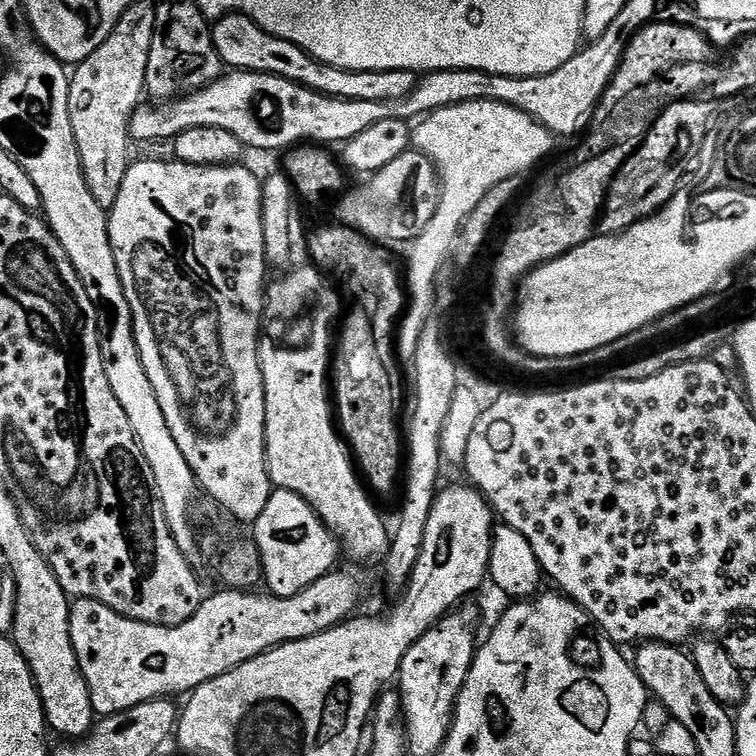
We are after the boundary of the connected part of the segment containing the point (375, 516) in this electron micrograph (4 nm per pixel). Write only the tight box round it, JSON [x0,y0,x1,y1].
[260,266,390,563]

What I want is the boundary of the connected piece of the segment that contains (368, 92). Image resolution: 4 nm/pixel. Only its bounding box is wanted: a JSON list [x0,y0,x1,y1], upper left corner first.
[211,12,417,102]

